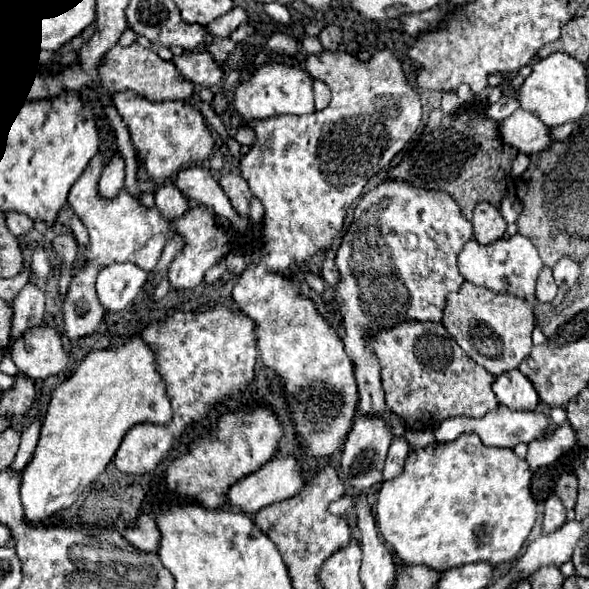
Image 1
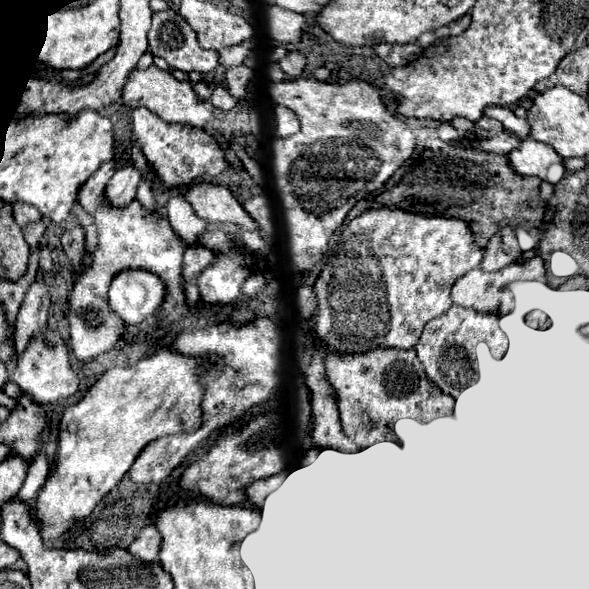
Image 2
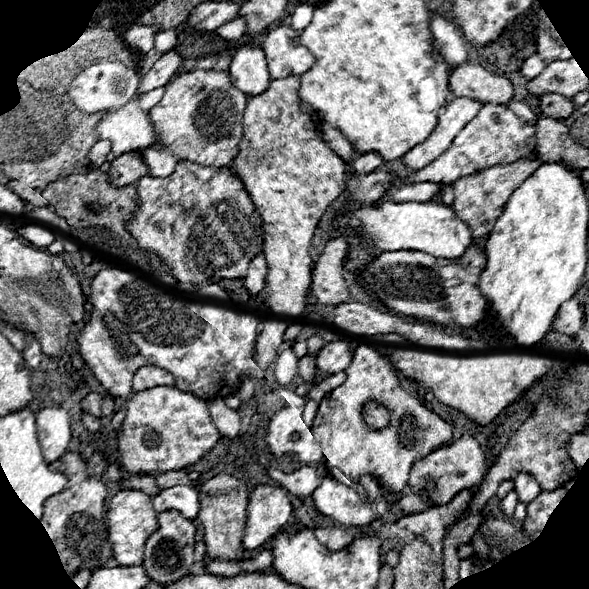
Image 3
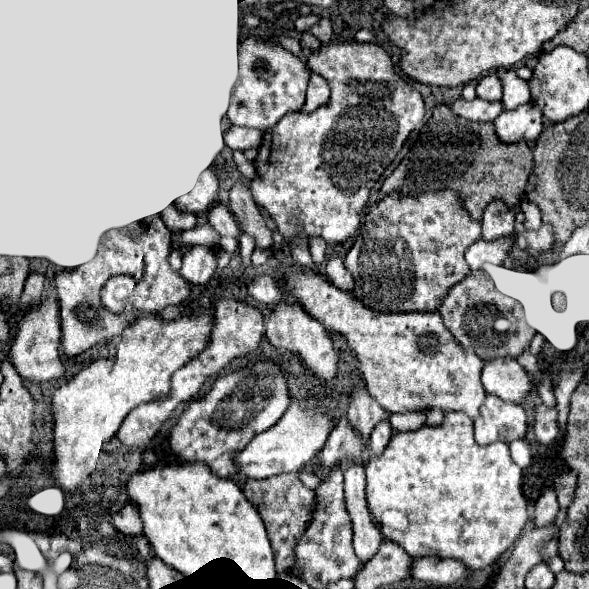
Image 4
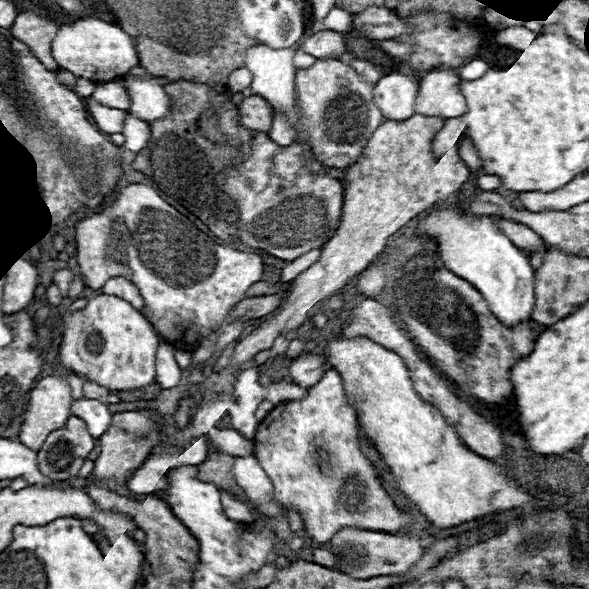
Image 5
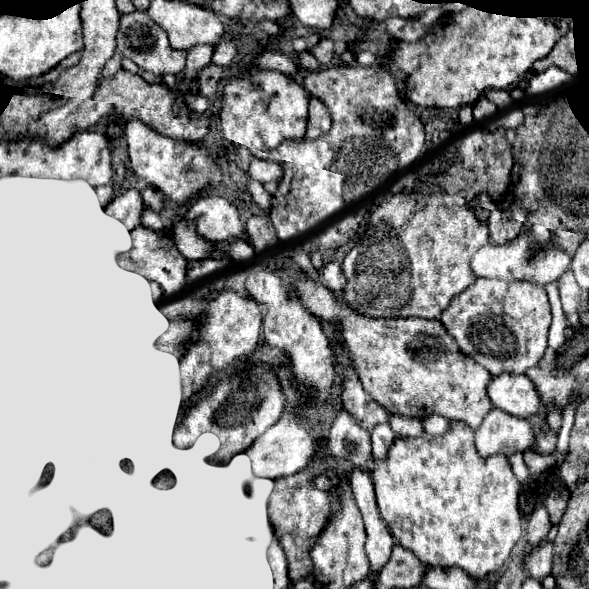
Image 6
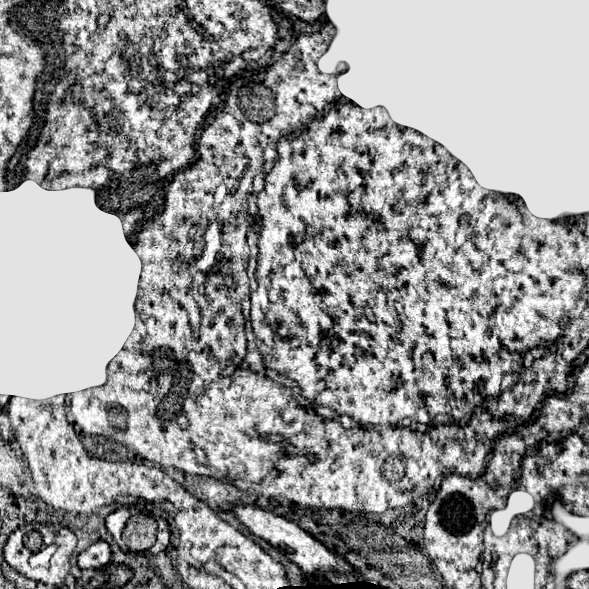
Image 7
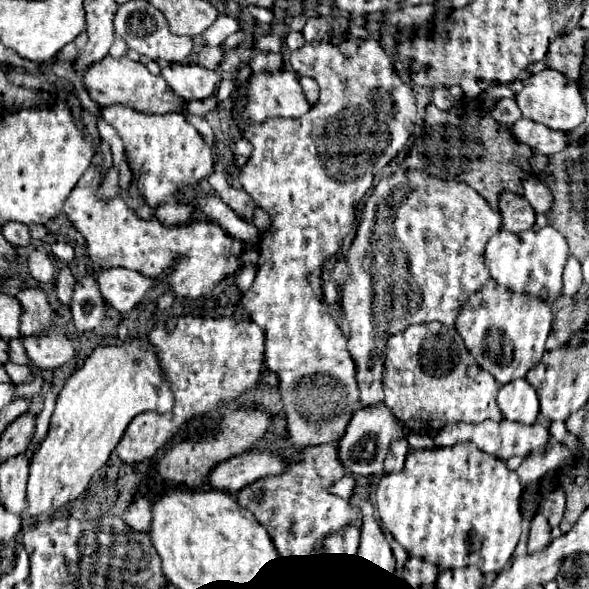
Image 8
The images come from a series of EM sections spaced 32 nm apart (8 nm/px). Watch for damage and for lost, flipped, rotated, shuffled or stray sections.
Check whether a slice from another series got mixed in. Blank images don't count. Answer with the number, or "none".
7

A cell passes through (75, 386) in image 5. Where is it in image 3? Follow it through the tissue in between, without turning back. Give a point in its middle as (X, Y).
(145, 482)

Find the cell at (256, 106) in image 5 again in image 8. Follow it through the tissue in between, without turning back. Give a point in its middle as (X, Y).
(518, 214)

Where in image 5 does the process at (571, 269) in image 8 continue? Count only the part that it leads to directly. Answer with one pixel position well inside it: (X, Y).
(322, 44)

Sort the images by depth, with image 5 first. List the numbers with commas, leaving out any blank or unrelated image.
5, 3, 4, 6, 2, 1, 8

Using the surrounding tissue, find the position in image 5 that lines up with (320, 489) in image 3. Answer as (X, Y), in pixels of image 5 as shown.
(239, 459)

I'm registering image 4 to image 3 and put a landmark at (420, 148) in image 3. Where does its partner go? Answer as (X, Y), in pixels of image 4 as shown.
(360, 485)

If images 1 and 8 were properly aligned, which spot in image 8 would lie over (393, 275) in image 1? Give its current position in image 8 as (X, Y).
(409, 273)

